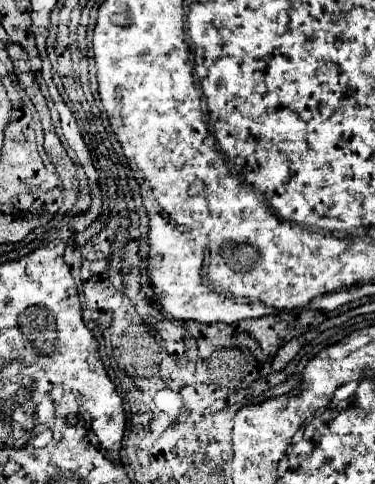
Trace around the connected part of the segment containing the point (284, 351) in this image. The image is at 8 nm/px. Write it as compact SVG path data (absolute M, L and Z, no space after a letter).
M291 339L289 343L285 343L285 345L277 351L277 355L275 355L273 363L271 363L273 371L281 371L281 369L285 369L287 363L299 353L299 349L301 349L301 339Z

